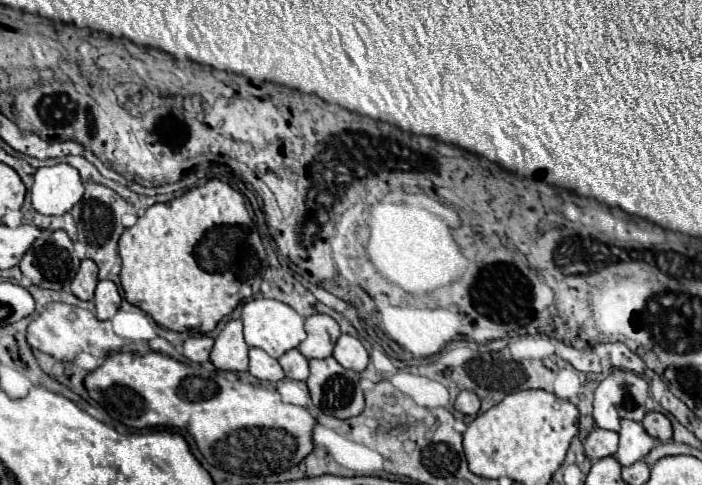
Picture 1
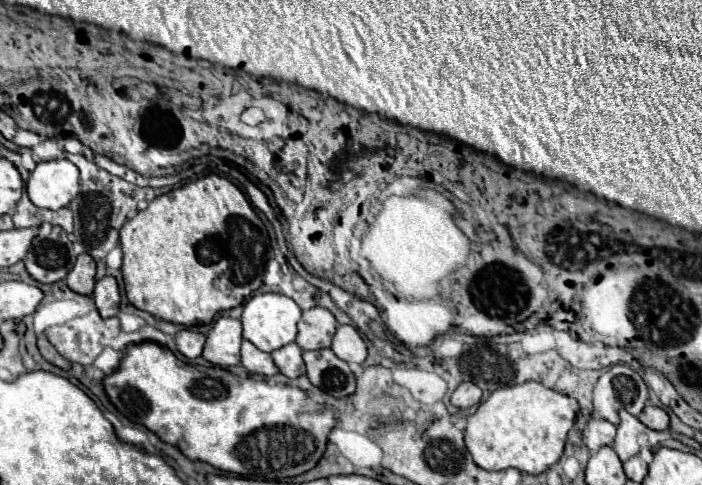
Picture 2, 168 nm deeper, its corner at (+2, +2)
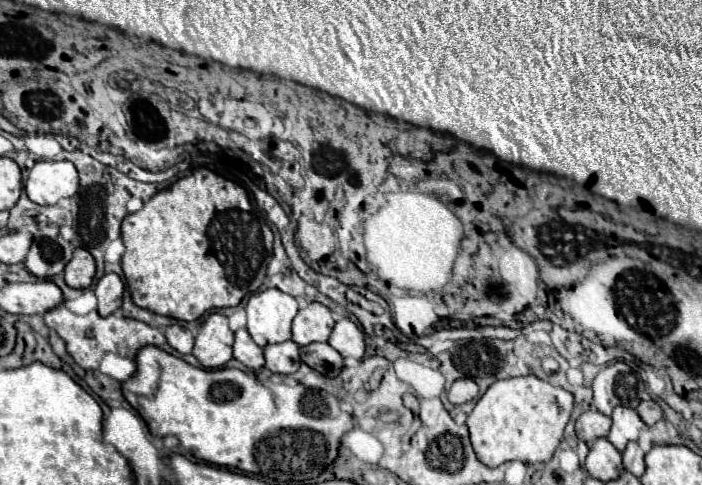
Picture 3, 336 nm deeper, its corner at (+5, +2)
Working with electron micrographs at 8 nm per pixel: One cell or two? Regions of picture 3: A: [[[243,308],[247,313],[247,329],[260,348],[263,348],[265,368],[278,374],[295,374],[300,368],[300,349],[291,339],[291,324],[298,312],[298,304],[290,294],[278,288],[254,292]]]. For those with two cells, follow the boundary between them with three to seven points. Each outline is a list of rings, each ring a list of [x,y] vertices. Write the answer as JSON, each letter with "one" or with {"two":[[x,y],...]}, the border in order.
{"A":{"two":[[291,339],[269,343],[263,349]]}}

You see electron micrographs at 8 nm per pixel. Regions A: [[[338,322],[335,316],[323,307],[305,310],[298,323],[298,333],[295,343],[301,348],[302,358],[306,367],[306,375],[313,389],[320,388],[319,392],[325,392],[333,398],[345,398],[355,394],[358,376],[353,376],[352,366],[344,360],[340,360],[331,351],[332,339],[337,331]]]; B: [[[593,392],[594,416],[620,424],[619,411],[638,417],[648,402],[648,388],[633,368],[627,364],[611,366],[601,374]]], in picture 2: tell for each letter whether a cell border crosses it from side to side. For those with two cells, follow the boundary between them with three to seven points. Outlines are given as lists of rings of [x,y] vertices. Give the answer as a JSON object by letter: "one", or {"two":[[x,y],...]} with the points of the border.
{"A":{"two":[[329,348],[322,347],[320,349],[302,351]]},"B":"one"}

